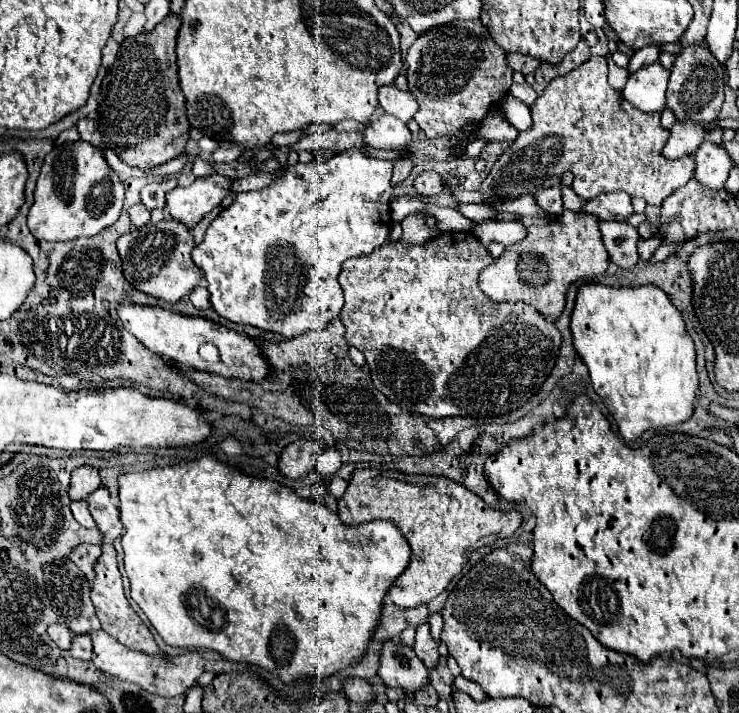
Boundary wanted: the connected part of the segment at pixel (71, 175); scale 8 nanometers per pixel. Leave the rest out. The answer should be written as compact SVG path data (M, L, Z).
M74 141L54 147L46 159L34 191L34 205L28 213L28 227L36 239L72 241L98 235L114 225L124 205L124 183L106 163L104 151L88 141Z

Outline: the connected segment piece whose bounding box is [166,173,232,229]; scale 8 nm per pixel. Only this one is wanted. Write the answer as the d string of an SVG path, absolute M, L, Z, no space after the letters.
M208 175L198 177L188 187L176 187L166 195L168 213L184 223L186 227L194 227L206 213L222 203L222 199L230 193L232 179L224 175Z

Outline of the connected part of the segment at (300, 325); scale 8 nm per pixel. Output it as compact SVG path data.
M344 151L338 153L336 157L328 159L328 161L318 161L312 159L308 165L306 163L298 163L294 167L288 167L284 171L282 177L278 177L272 185L260 189L260 191L246 191L246 193L238 193L238 197L234 199L234 203L230 207L226 207L208 227L206 237L200 245L194 247L192 251L192 261L204 271L204 277L208 281L208 291L210 291L210 301L212 307L218 315L222 315L224 319L230 319L234 323L248 323L254 327L260 327L264 331L272 331L278 333L286 339L296 337L308 329L324 329L330 319L336 319L340 315L340 309L344 305L342 299L342 289L338 285L338 273L340 267L346 259L350 257L360 257L360 255L370 255L374 249L378 249L380 245L384 245L388 233L390 233L390 193L392 193L392 185L390 185L390 177L392 177L392 161L382 161L382 159L374 159L374 157L366 157L360 151Z

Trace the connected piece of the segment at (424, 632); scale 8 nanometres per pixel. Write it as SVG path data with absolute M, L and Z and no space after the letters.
M424 623L424 627L416 627L414 653L424 661L426 667L434 667L438 663L438 643L432 639L428 623Z

